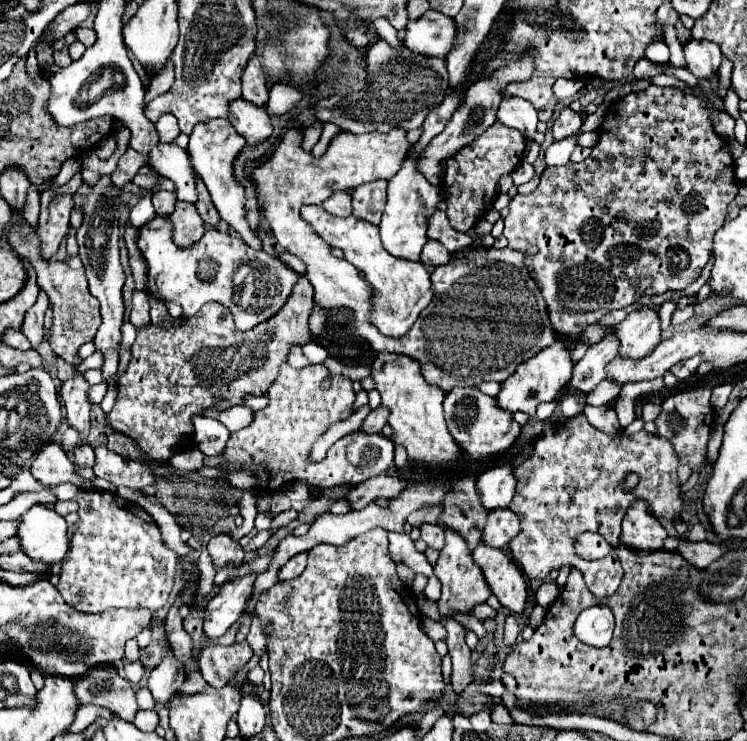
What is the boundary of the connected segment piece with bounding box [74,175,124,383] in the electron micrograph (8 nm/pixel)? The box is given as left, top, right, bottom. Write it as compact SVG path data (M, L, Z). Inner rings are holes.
M102 177L94 187L82 185L80 193L74 195L76 207L82 207L86 217L82 227L78 229L78 257L84 263L90 293L100 301L100 315L102 315L102 325L94 337L96 351L104 355L102 363L102 381L108 383L114 373L118 371L118 345L122 341L120 325L124 321L124 303L122 303L122 285L124 285L124 271L120 265L120 249L118 249L118 195L122 191L116 189L110 181L110 177Z

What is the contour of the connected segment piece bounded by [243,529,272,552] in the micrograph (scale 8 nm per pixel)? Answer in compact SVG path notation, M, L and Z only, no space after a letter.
M268 529L259 531L258 534L243 547L244 551L250 552L259 550L270 539L270 537L272 537L272 534Z

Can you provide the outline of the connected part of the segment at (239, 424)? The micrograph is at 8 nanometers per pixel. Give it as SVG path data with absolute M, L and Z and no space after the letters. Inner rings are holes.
M232 407L232 409L220 411L218 415L216 413L206 413L206 417L222 421L228 427L230 433L236 433L236 431L248 427L254 421L254 411L250 407Z

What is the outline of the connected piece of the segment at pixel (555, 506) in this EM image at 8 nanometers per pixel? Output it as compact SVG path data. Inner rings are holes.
M576 415L572 419L562 419L558 421L560 427L554 429L554 423L546 419L544 429L540 439L534 445L532 455L518 467L514 467L516 475L516 493L510 503L510 511L514 511L520 519L520 533L508 543L510 557L516 561L516 565L522 569L522 573L528 579L544 581L546 575L556 569L556 567L572 567L578 569L584 579L588 589L596 597L610 597L616 587L622 581L622 565L614 555L608 555L606 559L600 561L584 561L574 555L574 537L584 533L584 531L594 531L600 533L614 549L618 549L618 535L620 535L620 523L632 505L632 501L642 499L648 503L648 511L656 515L658 519L668 519L676 521L682 513L682 493L680 493L680 481L676 475L678 469L678 459L674 453L674 447L668 439L660 435L646 433L644 429L634 435L606 435L606 433L592 427L586 419L586 415ZM626 473L638 473L640 483L632 491L624 491L622 481Z

